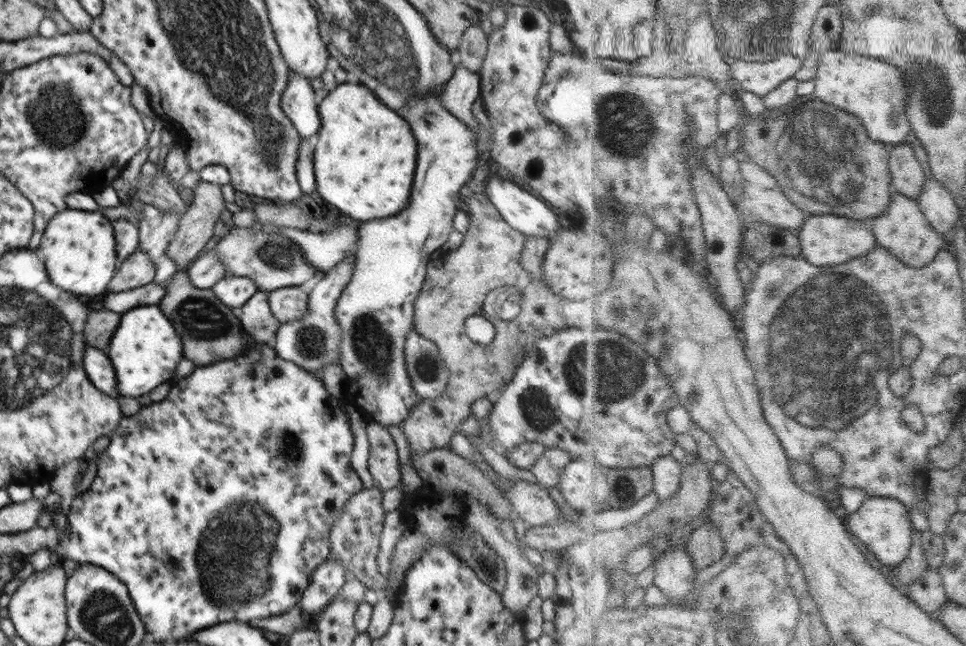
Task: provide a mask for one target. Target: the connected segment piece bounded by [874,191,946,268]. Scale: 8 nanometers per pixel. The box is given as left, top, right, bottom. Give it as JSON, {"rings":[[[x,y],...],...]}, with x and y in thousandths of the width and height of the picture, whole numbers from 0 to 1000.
{"rings":[[[929,296],[924,302],[924,311],[919,328],[907,341],[905,359],[907,359],[913,381],[920,384],[938,409],[948,415],[957,415],[966,407],[973,393],[973,387],[979,381],[977,362],[967,353],[962,336],[954,325],[951,311]]]}

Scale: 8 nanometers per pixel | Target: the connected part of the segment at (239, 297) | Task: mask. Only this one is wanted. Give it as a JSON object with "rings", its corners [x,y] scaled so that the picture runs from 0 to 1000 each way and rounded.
{"rings":[[[234,424],[219,446],[220,454],[228,463],[230,471],[244,480],[268,450],[265,438],[256,427]]]}

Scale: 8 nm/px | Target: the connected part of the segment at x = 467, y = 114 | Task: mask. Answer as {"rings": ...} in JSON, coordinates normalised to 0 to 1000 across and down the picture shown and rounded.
{"rings":[[[469,80],[469,90],[471,113],[461,132],[455,156],[495,211],[495,190],[488,167],[493,150],[497,149],[498,121],[477,101],[473,82]]]}

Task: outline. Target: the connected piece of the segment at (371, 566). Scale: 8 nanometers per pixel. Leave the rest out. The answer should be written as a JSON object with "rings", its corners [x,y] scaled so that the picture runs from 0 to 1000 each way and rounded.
{"rings":[[[387,752],[363,768],[357,780],[353,797],[341,824],[341,837],[343,839],[341,862],[326,879],[322,899],[311,929],[310,938],[319,955],[333,946],[336,938],[350,926],[350,920],[358,901],[357,882],[358,887],[361,884],[372,899],[375,899],[381,912],[388,913],[393,920],[400,916],[401,893],[393,889],[389,872],[389,861],[393,851],[393,827],[395,827],[400,796],[395,785],[395,768],[396,762]]]}

